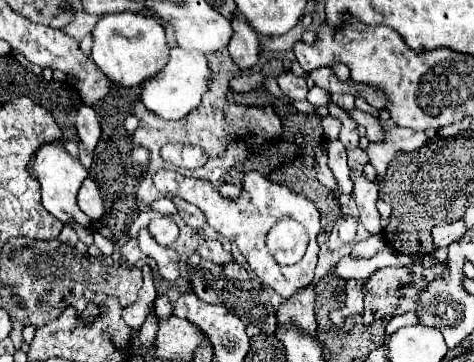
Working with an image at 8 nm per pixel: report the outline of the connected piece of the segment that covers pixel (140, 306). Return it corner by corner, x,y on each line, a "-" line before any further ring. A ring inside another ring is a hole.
145,265
145,267
143,267
143,287
141,287
141,291
139,291
139,297
137,297
135,303
123,307
121,319
123,319
129,327
139,329
139,327
143,325
143,321
145,321
145,317
147,317
153,301
155,301
155,297
157,297
157,293
155,293
153,279
151,279
151,267

